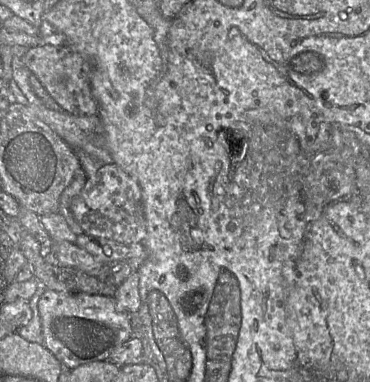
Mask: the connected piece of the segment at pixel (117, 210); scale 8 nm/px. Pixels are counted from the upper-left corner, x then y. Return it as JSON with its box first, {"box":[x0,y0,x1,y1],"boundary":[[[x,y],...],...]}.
{"box":[71,163,146,244],"boundary":[[[115,163],[102,166],[94,177],[87,178],[80,194],[71,203],[71,211],[83,234],[122,244],[140,243],[146,238],[141,188]]]}

